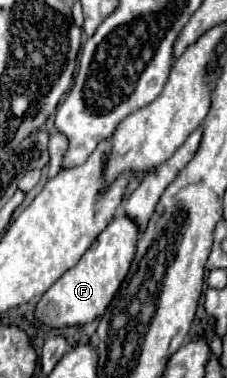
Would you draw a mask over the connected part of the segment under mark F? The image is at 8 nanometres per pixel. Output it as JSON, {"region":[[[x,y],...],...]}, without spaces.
{"region":[[[121,215],[115,217],[93,241],[93,245],[87,249],[87,253],[79,259],[79,263],[47,293],[43,293],[41,301],[37,303],[35,317],[41,319],[49,327],[69,327],[69,325],[83,325],[93,321],[95,317],[101,317],[111,303],[111,297],[115,297],[119,285],[123,283],[123,277],[127,275],[127,269],[131,267],[131,261],[135,257],[135,241],[139,239],[139,225],[131,221],[131,217]]]}

